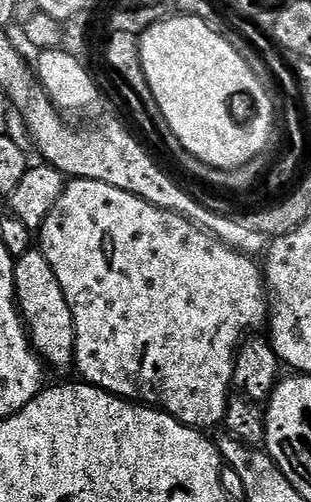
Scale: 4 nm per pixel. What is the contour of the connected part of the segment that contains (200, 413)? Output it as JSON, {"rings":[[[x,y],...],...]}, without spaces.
{"rings":[[[69,179],[65,184],[65,191],[55,201],[55,209],[47,213],[47,221],[43,221],[39,232],[39,249],[51,269],[55,269],[55,278],[59,285],[63,285],[63,297],[67,297],[67,305],[71,305],[71,317],[75,317],[75,371],[78,371],[84,382],[93,387],[103,389],[121,399],[128,399],[142,405],[152,405],[167,414],[175,416],[185,427],[206,429],[224,424],[225,410],[229,404],[229,397],[234,390],[233,370],[237,349],[250,334],[252,327],[266,326],[269,317],[270,300],[267,298],[267,284],[263,278],[263,271],[257,267],[252,258],[234,251],[225,243],[214,239],[207,231],[201,230],[196,223],[176,215],[170,211],[159,209],[115,185],[107,185],[103,181],[90,179]]]}

